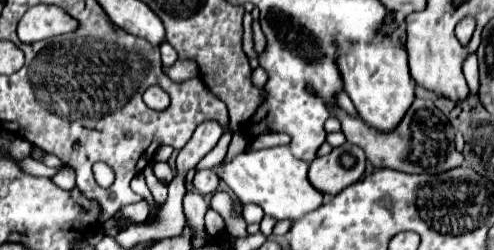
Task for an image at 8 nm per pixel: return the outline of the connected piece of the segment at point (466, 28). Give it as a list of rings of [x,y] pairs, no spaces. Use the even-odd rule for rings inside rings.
[[[466,17],[464,21],[460,21],[458,25],[456,25],[456,37],[460,39],[460,43],[468,43],[470,41],[470,37],[472,37],[472,29],[474,29],[474,19],[472,17]]]

